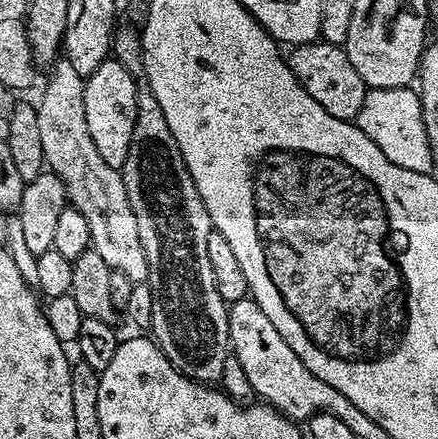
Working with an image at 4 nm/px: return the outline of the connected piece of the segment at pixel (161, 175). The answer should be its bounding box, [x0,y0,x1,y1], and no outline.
[111,28,231,383]

